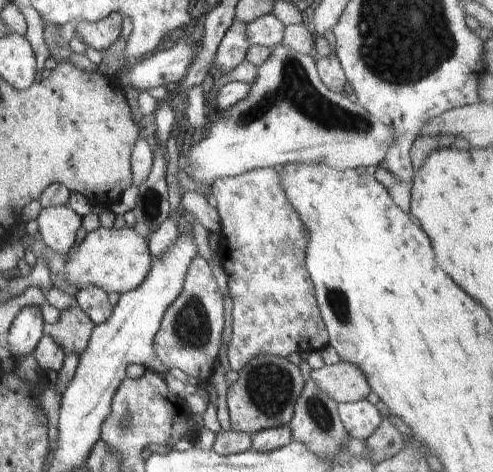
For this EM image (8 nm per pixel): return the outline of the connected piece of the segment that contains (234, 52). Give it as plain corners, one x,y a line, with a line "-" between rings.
234,20
220,41
213,72
226,74
234,70
245,59
249,45
250,42
246,38
246,24

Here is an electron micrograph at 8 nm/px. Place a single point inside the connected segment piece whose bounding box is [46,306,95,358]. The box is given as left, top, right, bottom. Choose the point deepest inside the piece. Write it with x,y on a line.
72,332

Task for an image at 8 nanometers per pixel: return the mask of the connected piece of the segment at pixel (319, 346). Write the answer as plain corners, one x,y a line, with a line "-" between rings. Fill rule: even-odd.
259,168
230,178
218,178
211,186
210,199
222,220
217,254
228,276
232,300
232,338
227,350
231,369
240,372
248,362
252,362
252,358
260,354
286,358
292,352
311,353
324,349
330,336
314,298
314,284
304,266
308,232
280,184
278,171
274,168

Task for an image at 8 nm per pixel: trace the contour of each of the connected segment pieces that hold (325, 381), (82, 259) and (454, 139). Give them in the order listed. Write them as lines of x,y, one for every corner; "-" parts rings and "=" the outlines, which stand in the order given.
342,359
336,364
325,365
321,369
312,369
310,378
337,404
360,402
366,399
371,391
368,380
364,378
359,366
344,362
=
128,226
121,230
99,227
88,232
84,240
80,244
74,244
66,254
54,252
41,243
34,250
37,256
44,258
51,277
62,278
64,284
72,284
76,290
98,286
106,294
127,293
140,286
148,276
148,270
152,268
148,239
140,238
138,232
=
422,134
420,138
417,138
413,142
410,150
412,168
415,172
418,172
420,167
424,166
426,158
428,158
432,152
436,152
436,150
444,150
444,148
466,150
470,147
470,144
468,144
464,138
460,138
460,136
450,136
450,134
444,134
444,136
440,136
440,134
436,134
436,136
426,136
426,134

